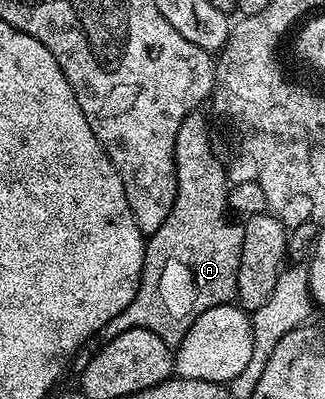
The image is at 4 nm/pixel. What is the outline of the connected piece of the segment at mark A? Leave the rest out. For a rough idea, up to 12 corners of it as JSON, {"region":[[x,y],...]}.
{"region":[[202,111],[177,130],[177,198],[105,326],[176,346],[236,299],[242,223]]}

